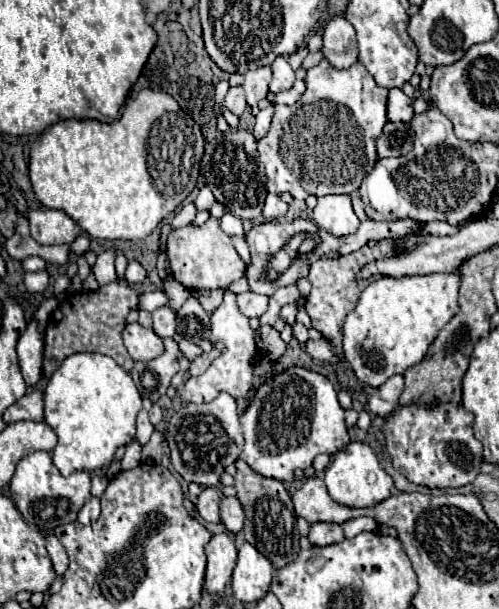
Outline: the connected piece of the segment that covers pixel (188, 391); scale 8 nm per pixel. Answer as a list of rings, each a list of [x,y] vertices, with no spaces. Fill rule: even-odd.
[[[225,290],[221,306],[211,314],[211,342],[221,340],[225,344],[223,356],[215,358],[209,370],[197,378],[189,378],[183,384],[183,400],[193,404],[211,402],[219,392],[229,392],[233,398],[243,398],[253,386],[253,356],[257,354],[257,346],[253,340],[253,330],[249,326],[249,318],[241,314],[237,308],[237,294]]]

